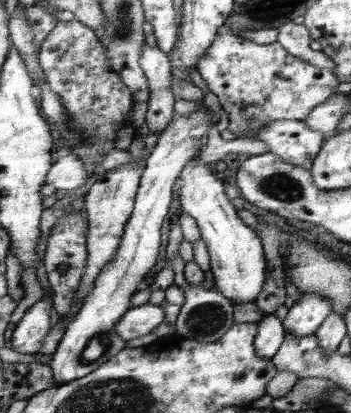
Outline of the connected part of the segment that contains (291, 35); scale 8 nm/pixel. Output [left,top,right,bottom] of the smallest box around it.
[277,22,335,72]

